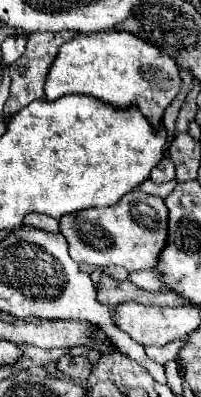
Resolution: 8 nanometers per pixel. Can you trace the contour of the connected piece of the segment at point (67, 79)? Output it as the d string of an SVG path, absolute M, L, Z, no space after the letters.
M114 30L94 36L78 34L70 42L62 44L54 66L50 66L46 76L44 94L48 100L58 100L64 94L88 94L118 108L134 104L156 126L178 94L178 88L178 66L170 56L130 32Z

